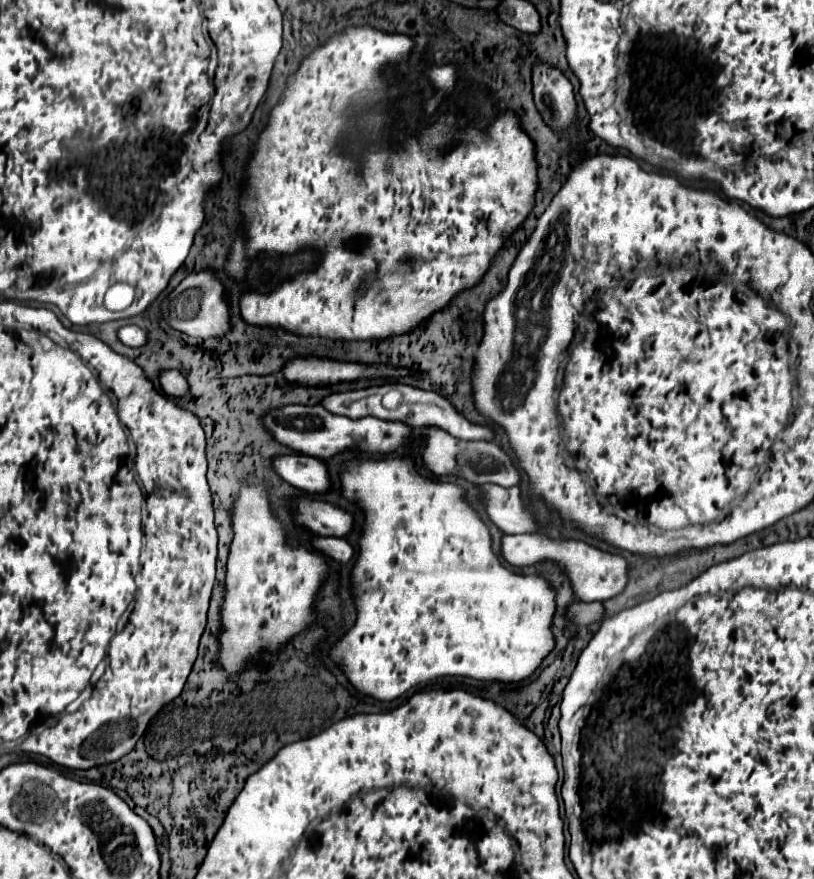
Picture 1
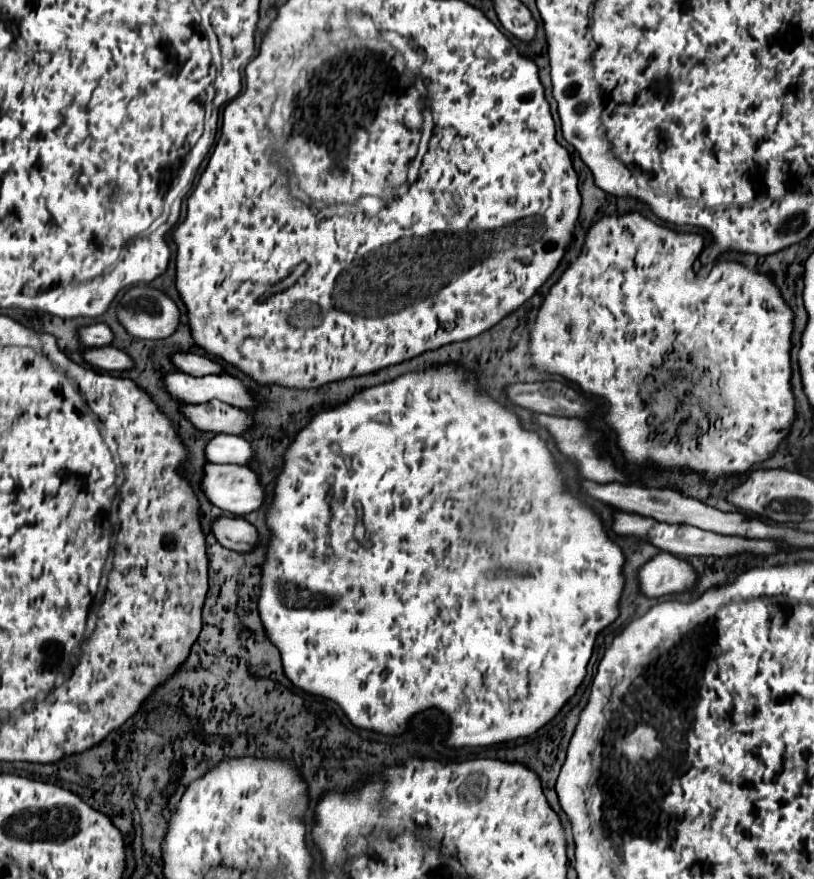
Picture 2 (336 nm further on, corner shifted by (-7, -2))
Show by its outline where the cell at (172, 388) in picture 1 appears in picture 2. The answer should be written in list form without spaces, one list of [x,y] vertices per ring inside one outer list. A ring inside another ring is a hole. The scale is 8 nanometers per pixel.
[[[111,345],[83,349],[83,359],[91,367],[99,367],[99,369],[105,369],[105,371],[123,371],[123,369],[133,367],[131,357],[125,355],[123,351],[111,347]]]

